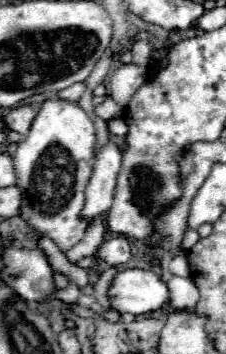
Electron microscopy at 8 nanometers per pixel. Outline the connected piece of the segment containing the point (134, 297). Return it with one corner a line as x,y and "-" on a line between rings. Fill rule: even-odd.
123,269
113,279
109,299
119,313
145,315
169,303
169,289
165,281
149,269

